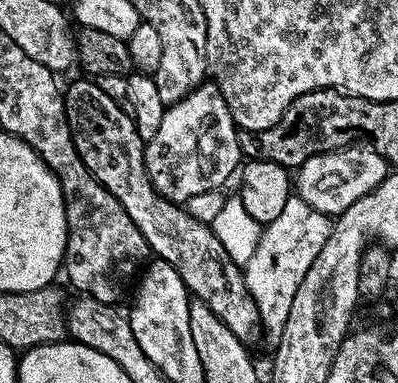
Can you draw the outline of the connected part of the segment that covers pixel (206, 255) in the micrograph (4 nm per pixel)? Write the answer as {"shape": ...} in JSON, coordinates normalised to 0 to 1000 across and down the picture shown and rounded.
{"shape":[[[211,206],[214,211],[183,211],[173,225],[161,225],[158,251],[163,258],[163,308],[173,324],[173,339],[178,342],[178,363],[188,373],[188,394],[198,394],[198,415],[209,415],[209,426],[219,436],[219,446],[229,446],[229,457],[239,457],[239,467],[254,483],[269,488],[269,499],[279,499],[279,509],[289,509],[289,520],[299,520],[299,530],[309,530],[309,551],[319,551],[319,561],[329,561],[329,582],[339,582],[339,593],[349,593],[349,603],[359,614],[359,624],[374,640],[377,663],[387,674],[405,674],[417,679],[457,723],[460,739],[467,744],[472,760],[492,783],[515,786],[520,802],[530,802],[530,812],[540,812],[540,822],[550,822],[550,833],[570,849],[570,864],[580,864],[580,875],[590,875],[590,885],[613,890],[618,896],[633,896],[646,890],[653,880],[661,880],[661,862],[656,856],[656,825],[646,809],[646,794],[631,770],[621,760],[621,744],[616,739],[616,718],[608,695],[598,684],[580,676],[580,666],[570,666],[570,653],[563,650],[560,634],[550,634],[550,624],[535,611],[533,595],[523,585],[503,580],[500,572],[490,572],[472,556],[465,540],[457,540],[442,525],[422,525],[417,514],[402,514],[387,493],[384,480],[374,473],[374,452],[364,444],[364,371],[357,368],[349,342],[339,332],[332,303],[289,258],[279,258],[276,248],[256,235],[234,206]]]}

